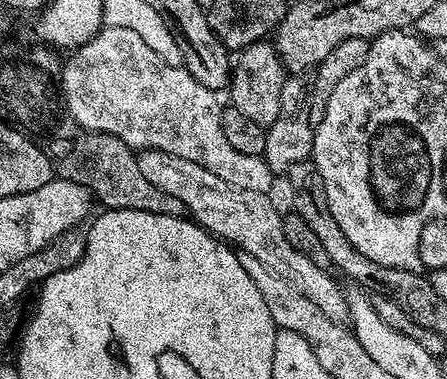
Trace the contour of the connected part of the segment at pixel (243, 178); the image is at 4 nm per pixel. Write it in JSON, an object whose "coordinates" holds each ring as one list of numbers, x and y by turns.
{"coordinates":[[104,26,99,33,92,36,85,45,78,47,68,58,71,59,68,62,66,59,61,66,61,98,71,121,76,122,82,130,93,134,117,136,126,146,130,146,136,152,160,150,161,152,169,152,169,156,181,156,181,160,193,160,193,164,201,164,201,168,209,168,209,172,213,172,213,176,225,180,225,184,229,184,233,188,241,188,245,192,261,192,266,195,272,193,271,185,277,182,277,176,269,168,266,160,261,156,245,156,245,152,237,152,237,148,233,148,233,144,229,144,229,140,225,140,225,132,221,128,221,106,218,106,211,99,214,98,212,90,202,86,183,66,170,66,168,62,161,60,161,56,157,56,157,52,153,52,153,48,149,48,149,44,145,44,145,40,141,40,141,36,137,36,137,32,129,32,129,28]]}

